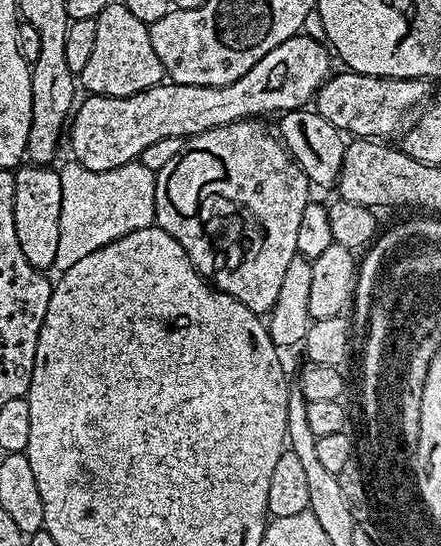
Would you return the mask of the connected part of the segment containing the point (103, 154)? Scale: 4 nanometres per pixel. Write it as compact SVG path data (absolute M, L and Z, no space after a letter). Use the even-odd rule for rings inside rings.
M302 32L283 40L259 64L226 86L162 84L126 98L98 94L82 97L67 126L67 146L69 142L72 157L91 172L107 172L138 161L143 148L158 140L184 140L244 118L265 116L261 114L277 116L286 110L308 107L316 99L318 88L329 78L331 54L320 41L317 43L307 34Z

